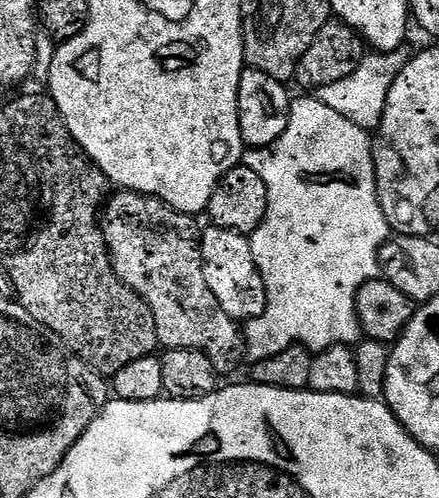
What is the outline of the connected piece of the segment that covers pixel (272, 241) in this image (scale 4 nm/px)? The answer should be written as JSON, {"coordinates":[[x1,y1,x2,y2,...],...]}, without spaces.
{"coordinates":[[297,107,292,108,287,118,285,129,281,133,281,137,277,137,277,141,266,149,255,149,250,152,251,155,245,159,245,165,252,173,257,176,259,182,262,183,264,191,267,192,267,210,263,213,263,219,259,222,259,227,252,231,249,236,251,245,251,260,255,266,255,270,259,273,259,281,263,288,265,302,263,305,263,314,256,315,250,320,245,327,245,355,251,361,260,359,273,358,282,356,284,353,292,350,294,343,299,347,308,347,311,353,325,351,336,345,347,345,354,335,357,335,354,326,347,327,347,315,349,319,349,304,354,300,355,295,359,292,360,287,367,282,372,274,371,266,374,268,377,263,377,254,379,248,383,246,389,235,389,228,383,221,383,215,379,212,379,208,372,196,363,192,363,187,359,183,350,183,351,175,355,175,359,171,359,166,364,166,365,151,359,148,360,128,355,127,352,123,348,123,330,113,322,113,317,117,318,108,313,107]]}

